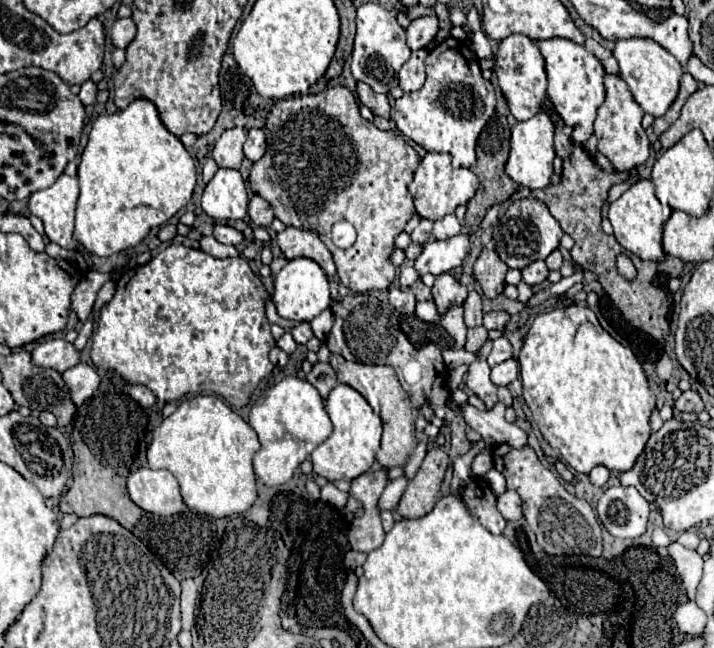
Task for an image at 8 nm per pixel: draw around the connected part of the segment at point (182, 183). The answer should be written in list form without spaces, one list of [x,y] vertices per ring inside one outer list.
[[[134,100],[126,110],[98,116],[78,164],[78,184],[80,196],[76,204],[74,240],[90,254],[112,256],[120,250],[138,246],[152,228],[162,226],[186,206],[196,186],[196,166],[180,138],[164,128],[156,106],[148,100]]]

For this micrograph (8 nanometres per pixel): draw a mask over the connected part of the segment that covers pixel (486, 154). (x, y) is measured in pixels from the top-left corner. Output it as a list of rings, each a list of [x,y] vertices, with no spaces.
[[[494,114],[488,124],[484,126],[480,138],[478,138],[478,144],[476,144],[476,156],[478,156],[478,162],[476,162],[476,168],[474,174],[480,178],[480,188],[476,192],[476,196],[466,204],[466,218],[464,218],[464,232],[466,234],[474,234],[484,218],[484,214],[494,206],[494,204],[502,204],[506,202],[516,190],[518,190],[518,184],[514,180],[510,180],[510,176],[506,176],[504,172],[504,164],[508,160],[508,150],[510,150],[510,126],[506,122],[506,116],[498,116]]]

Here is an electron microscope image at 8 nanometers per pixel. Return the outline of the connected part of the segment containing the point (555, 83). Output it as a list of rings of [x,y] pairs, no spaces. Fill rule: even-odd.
[[[550,38],[550,40],[540,40],[536,44],[544,56],[544,68],[548,76],[548,96],[556,112],[562,116],[562,120],[574,130],[570,134],[570,140],[574,140],[574,144],[584,146],[594,132],[592,124],[596,120],[596,110],[606,96],[604,80],[602,80],[604,66],[584,46],[566,38]]]

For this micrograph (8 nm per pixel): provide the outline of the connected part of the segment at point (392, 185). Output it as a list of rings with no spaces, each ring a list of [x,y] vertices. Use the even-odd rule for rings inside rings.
[[[334,86],[334,88],[326,88],[324,92],[318,92],[314,96],[306,96],[306,98],[288,98],[288,100],[278,100],[272,110],[268,112],[268,120],[266,120],[266,126],[264,126],[264,132],[266,132],[266,142],[268,142],[268,148],[266,148],[266,154],[262,156],[262,160],[254,162],[252,168],[250,168],[250,188],[262,196],[264,200],[270,202],[270,206],[274,208],[274,214],[278,220],[282,220],[286,226],[294,226],[294,228],[300,228],[300,230],[312,230],[320,236],[320,240],[328,246],[328,250],[332,252],[334,256],[334,262],[336,262],[336,268],[338,268],[338,278],[344,286],[348,286],[352,292],[368,292],[368,290],[380,290],[380,288],[388,288],[394,278],[396,278],[396,268],[394,264],[390,262],[390,254],[394,252],[394,240],[396,236],[404,230],[406,222],[416,214],[414,210],[414,202],[412,202],[412,196],[408,192],[408,184],[412,182],[412,176],[414,176],[414,170],[418,168],[420,164],[420,156],[418,152],[402,138],[398,136],[396,132],[388,130],[378,130],[370,120],[364,120],[360,116],[360,110],[358,110],[358,104],[356,104],[356,98],[354,94],[344,88],[344,86]],[[340,220],[346,220],[350,224],[354,224],[356,232],[358,232],[358,240],[354,246],[346,248],[346,250],[338,250],[332,240],[330,240],[330,228],[332,224],[340,222]]]

